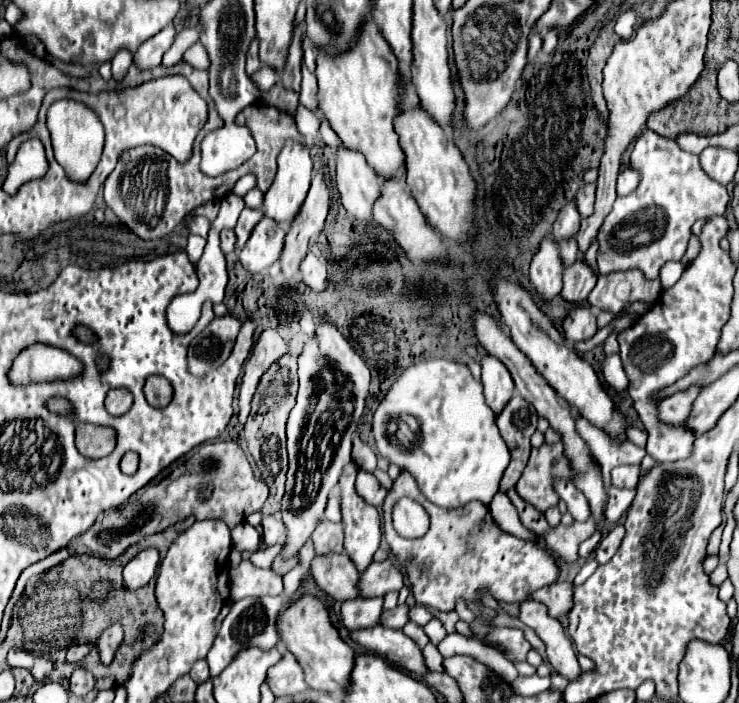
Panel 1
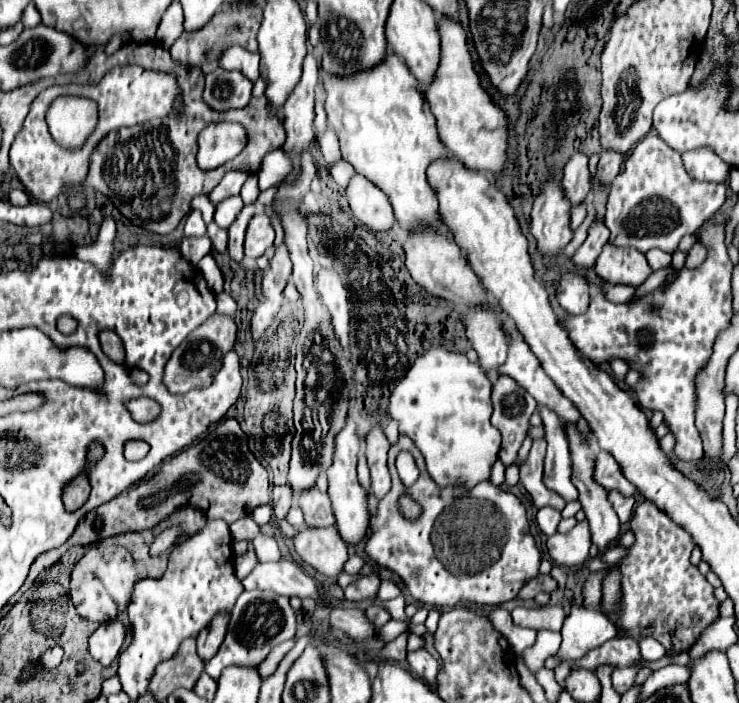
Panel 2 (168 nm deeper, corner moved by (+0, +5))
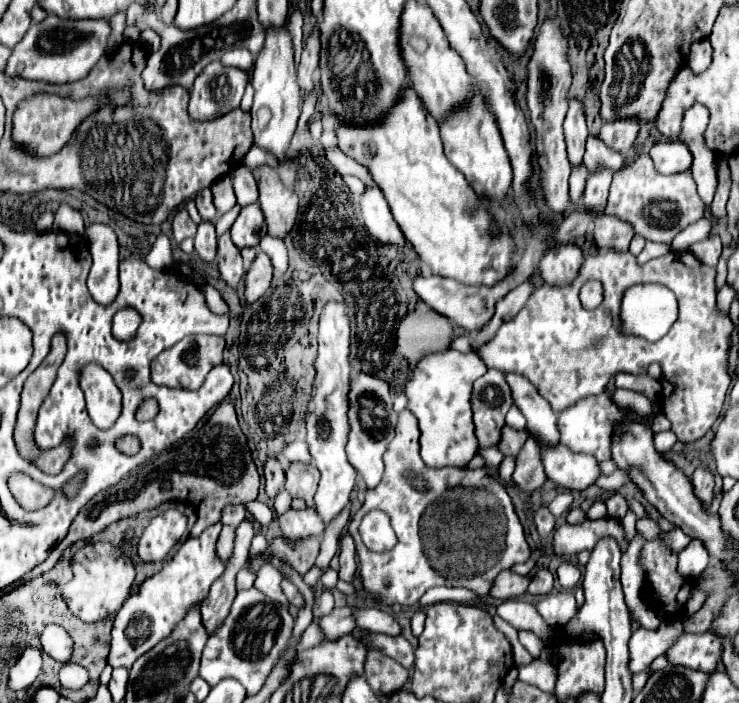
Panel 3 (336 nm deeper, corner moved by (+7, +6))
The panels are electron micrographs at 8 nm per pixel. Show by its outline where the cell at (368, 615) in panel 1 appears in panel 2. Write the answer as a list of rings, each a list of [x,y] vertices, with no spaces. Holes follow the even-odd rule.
[[[375,573],[361,575],[355,583],[351,583],[351,585],[345,589],[345,599],[347,599],[347,601],[371,599],[371,597],[377,597],[377,589],[379,589],[379,577],[377,577]]]

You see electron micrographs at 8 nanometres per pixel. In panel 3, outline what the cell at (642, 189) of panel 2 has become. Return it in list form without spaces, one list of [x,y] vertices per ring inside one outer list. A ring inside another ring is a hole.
[[[642,152],[630,166],[624,166],[614,174],[606,214],[632,224],[634,234],[642,236],[644,240],[670,244],[678,232],[704,216],[704,208],[706,206],[696,192],[692,172],[664,176],[654,168],[652,158]]]

